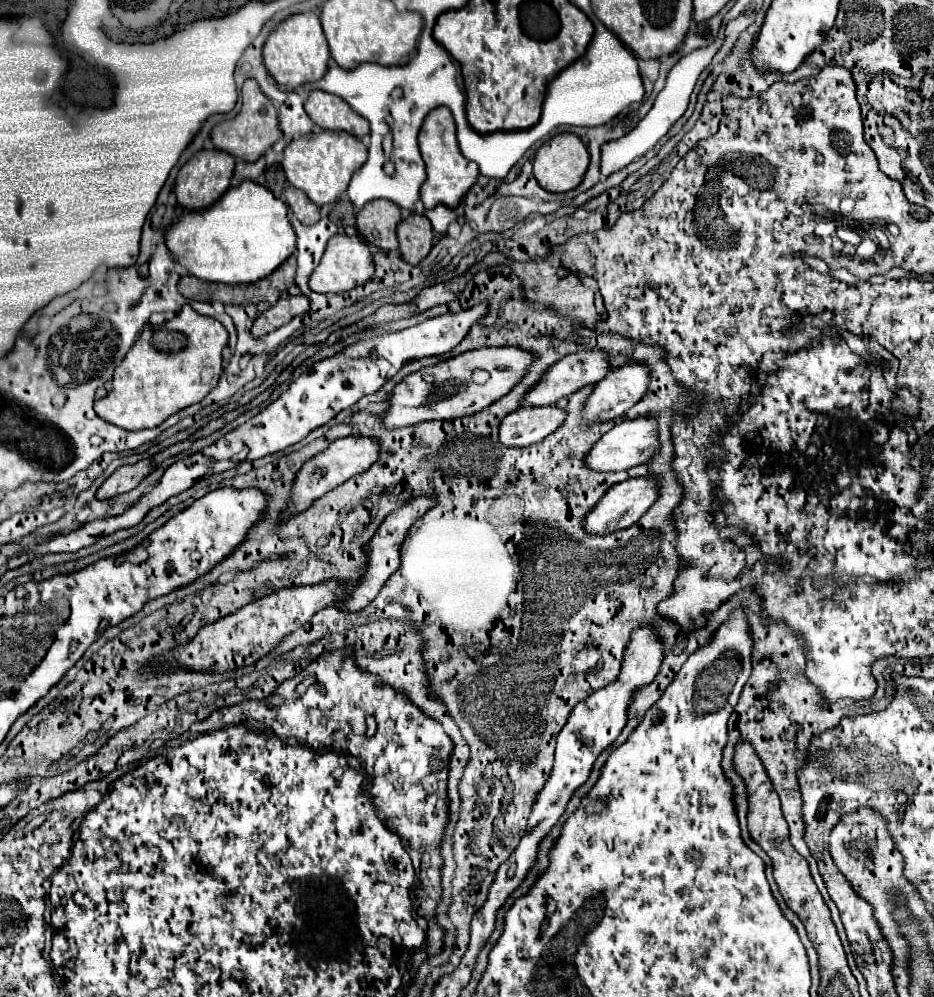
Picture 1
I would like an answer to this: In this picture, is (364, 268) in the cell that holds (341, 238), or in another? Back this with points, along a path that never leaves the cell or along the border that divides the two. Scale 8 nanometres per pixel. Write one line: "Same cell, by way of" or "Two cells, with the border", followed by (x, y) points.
Same cell, by way of (357, 254)

